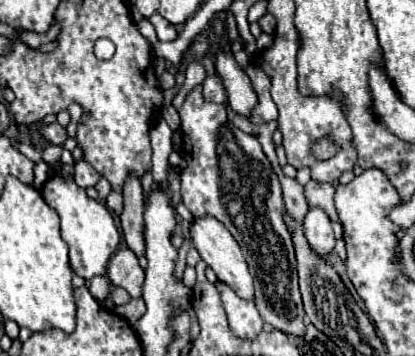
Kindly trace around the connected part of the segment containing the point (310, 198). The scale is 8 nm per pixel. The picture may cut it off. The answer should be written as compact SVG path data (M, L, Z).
M310 180L304 186L304 196L306 196L308 206L318 206L320 210L326 212L326 216L332 222L338 222L338 212L334 208L334 186L332 184L322 184L322 182Z

